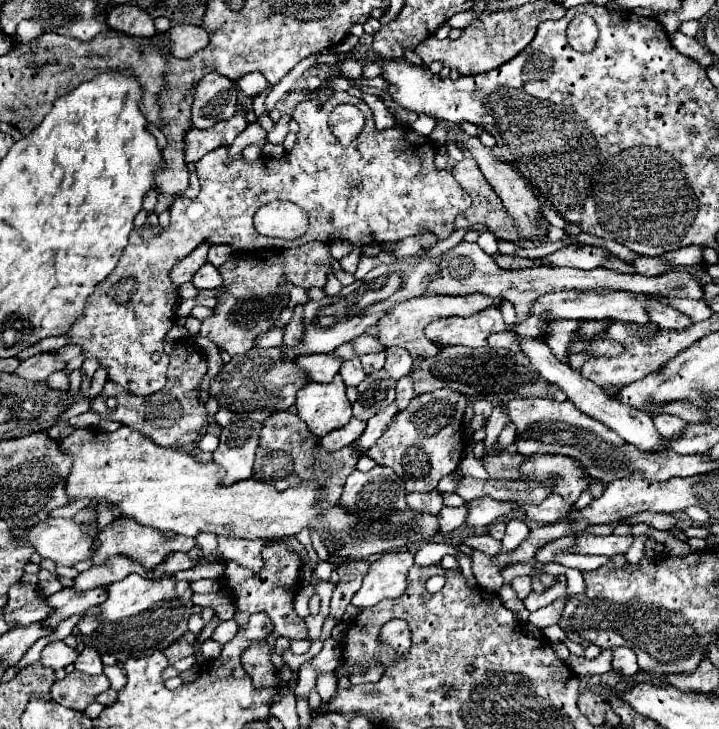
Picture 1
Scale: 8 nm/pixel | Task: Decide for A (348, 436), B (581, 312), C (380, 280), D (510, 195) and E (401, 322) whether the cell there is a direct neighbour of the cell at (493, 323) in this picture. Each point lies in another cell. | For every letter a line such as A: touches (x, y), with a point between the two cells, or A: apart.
A: apart
B: apart
C: apart
D: apart
E: touches (450, 317)

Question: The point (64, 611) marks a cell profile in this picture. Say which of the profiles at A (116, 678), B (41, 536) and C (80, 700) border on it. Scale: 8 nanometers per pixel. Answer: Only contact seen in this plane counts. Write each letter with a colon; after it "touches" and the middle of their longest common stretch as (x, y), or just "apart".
A: apart
B: apart
C: apart

